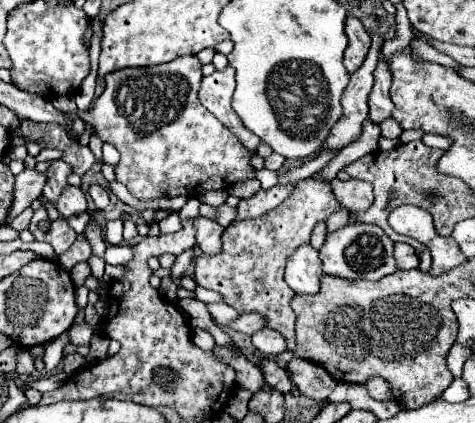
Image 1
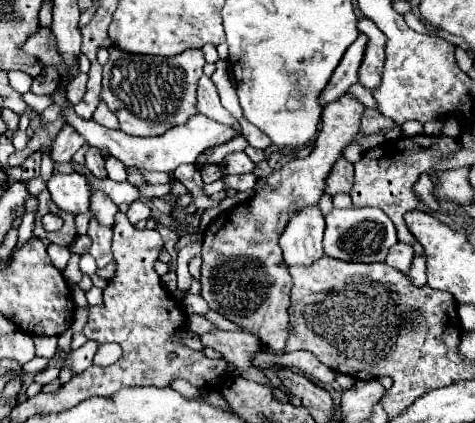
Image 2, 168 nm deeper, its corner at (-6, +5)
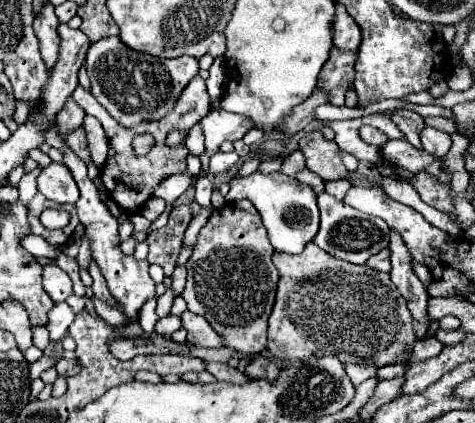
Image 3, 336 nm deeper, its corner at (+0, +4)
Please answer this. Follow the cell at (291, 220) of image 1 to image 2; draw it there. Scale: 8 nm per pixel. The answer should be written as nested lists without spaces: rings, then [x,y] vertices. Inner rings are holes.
[[[349,96],[327,104],[321,114],[321,130],[313,152],[307,158],[293,158],[281,166],[281,170],[269,174],[261,192],[219,214],[205,230],[201,252],[201,296],[211,310],[253,334],[261,346],[275,354],[283,352],[287,342],[287,308],[293,286],[293,280],[285,270],[283,252],[279,250],[279,234],[287,226],[295,208],[319,202],[331,166],[359,132],[363,110],[365,106]]]

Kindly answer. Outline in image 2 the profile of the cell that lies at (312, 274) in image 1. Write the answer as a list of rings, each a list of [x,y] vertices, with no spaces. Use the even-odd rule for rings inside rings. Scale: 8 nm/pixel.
[[[305,206],[303,210],[297,210],[281,238],[279,246],[283,248],[283,258],[289,266],[309,266],[317,258],[323,256],[323,230],[325,230],[325,218],[319,210],[319,206]]]

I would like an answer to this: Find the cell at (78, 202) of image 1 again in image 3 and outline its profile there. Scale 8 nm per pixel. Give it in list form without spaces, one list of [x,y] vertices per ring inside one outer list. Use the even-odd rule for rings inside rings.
[[[51,163],[49,167],[41,169],[41,175],[37,177],[37,187],[47,199],[55,203],[77,203],[79,199],[75,179],[71,171],[61,163]]]

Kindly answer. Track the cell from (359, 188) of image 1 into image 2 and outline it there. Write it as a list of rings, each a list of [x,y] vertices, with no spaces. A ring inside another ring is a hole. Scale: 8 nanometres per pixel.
[[[341,154],[339,160],[335,162],[335,166],[331,168],[325,192],[331,194],[331,196],[335,196],[339,192],[349,192],[351,186],[353,186],[353,164],[347,162],[345,156]]]

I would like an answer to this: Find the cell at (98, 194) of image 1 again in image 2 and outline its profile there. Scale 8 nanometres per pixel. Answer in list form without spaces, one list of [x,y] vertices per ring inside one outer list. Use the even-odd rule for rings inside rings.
[[[89,146],[87,150],[87,156],[85,156],[85,166],[97,176],[97,178],[107,178],[107,172],[105,172],[105,160],[101,158],[101,152],[95,150],[93,146]]]

